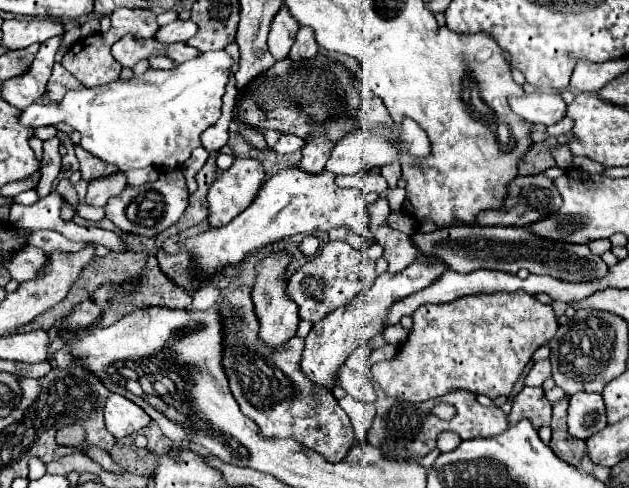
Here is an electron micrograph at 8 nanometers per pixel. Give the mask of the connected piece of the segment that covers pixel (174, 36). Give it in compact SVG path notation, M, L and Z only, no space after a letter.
M177 20L173 24L161 26L157 32L157 40L171 44L171 42L187 42L197 34L197 24L193 20Z

